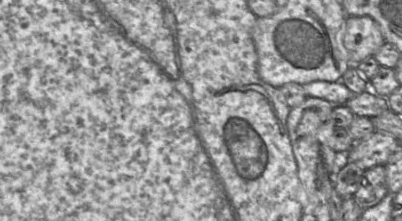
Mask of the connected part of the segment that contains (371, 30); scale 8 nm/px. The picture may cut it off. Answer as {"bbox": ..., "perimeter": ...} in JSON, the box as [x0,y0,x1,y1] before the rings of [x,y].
{"bbox":[343,16,386,65],"perimeter":[[[370,16],[345,18],[343,46],[351,65],[374,54],[386,43],[378,24]]]}

